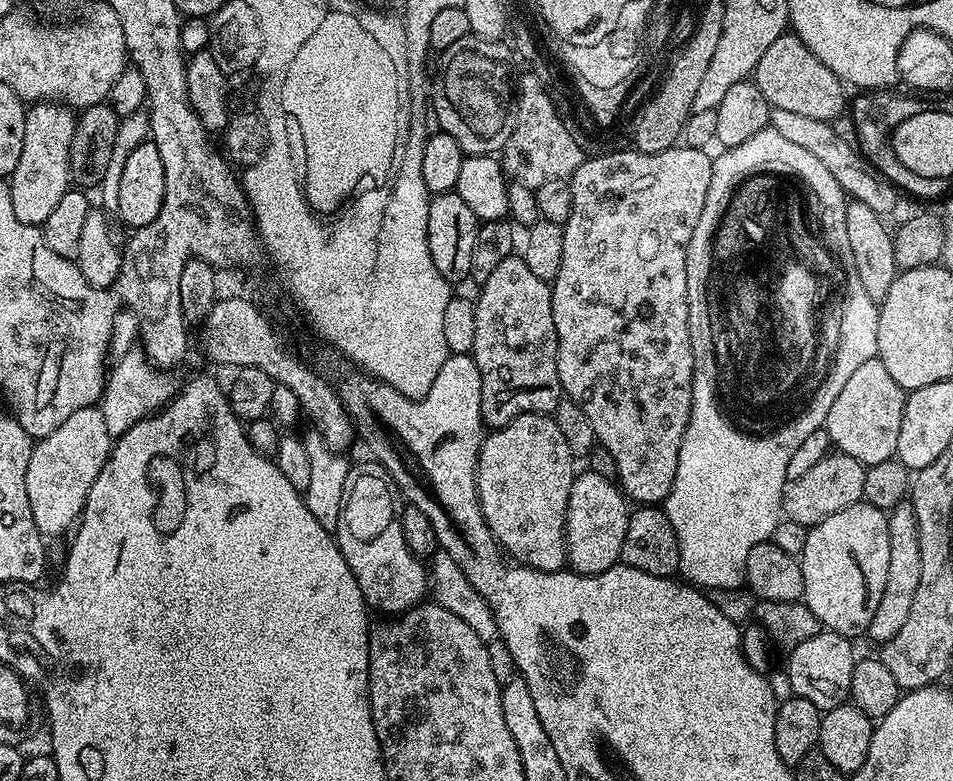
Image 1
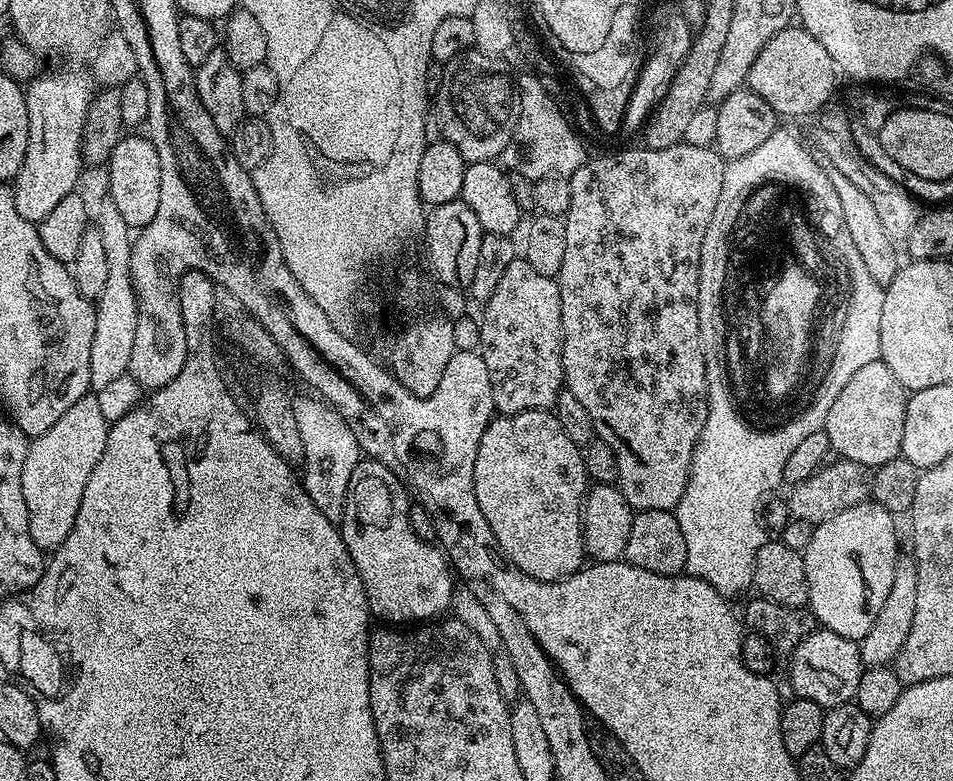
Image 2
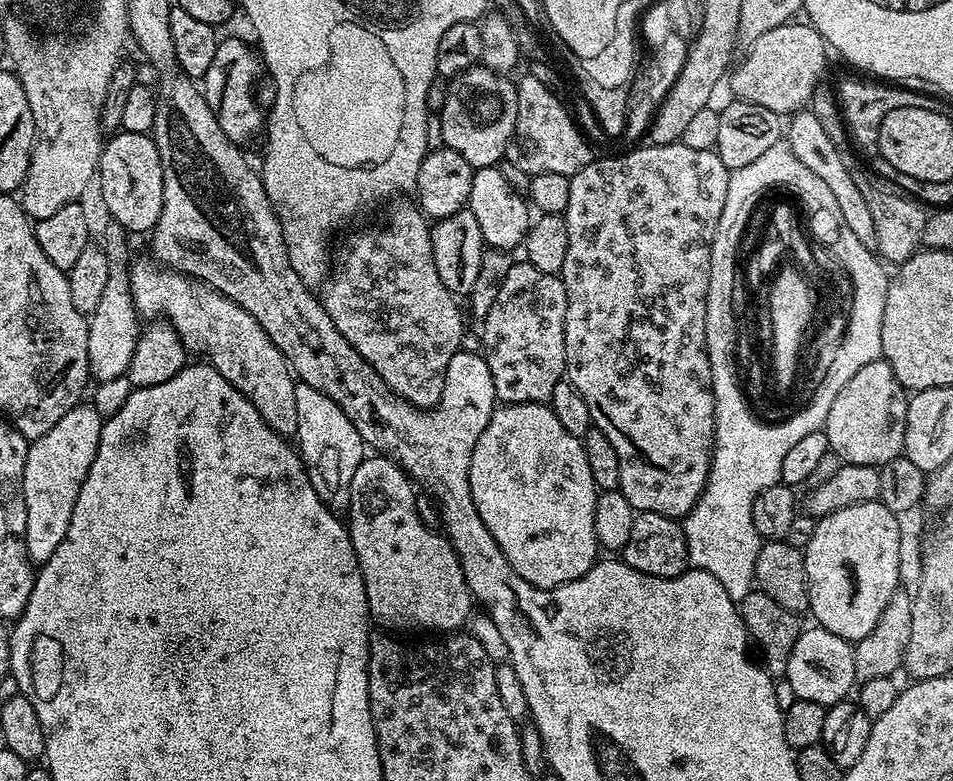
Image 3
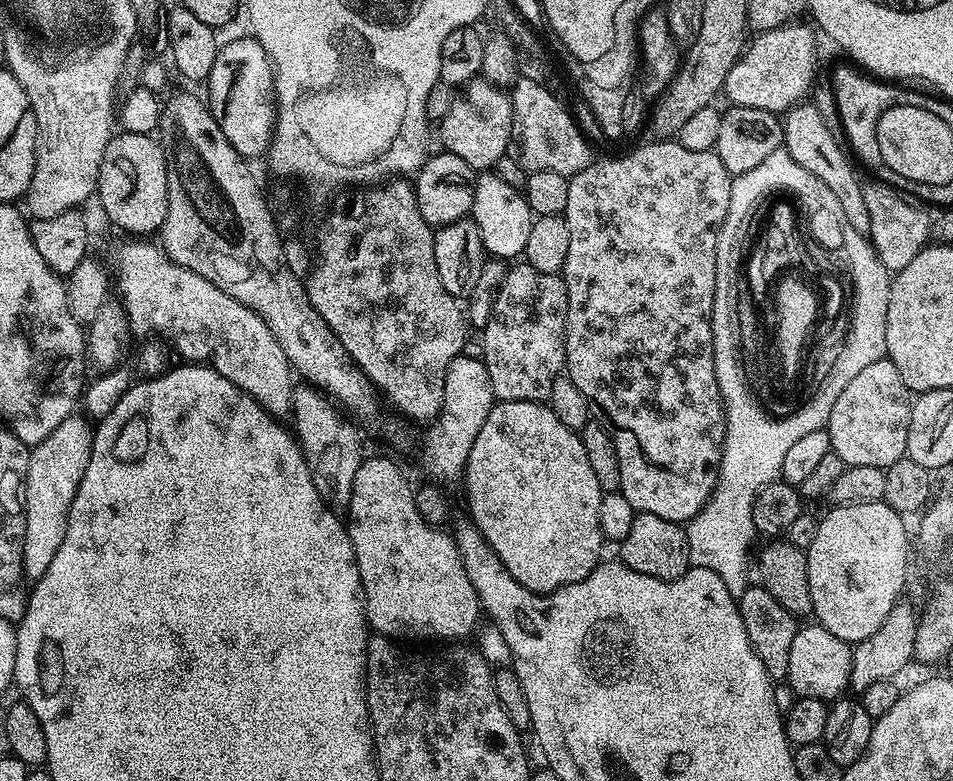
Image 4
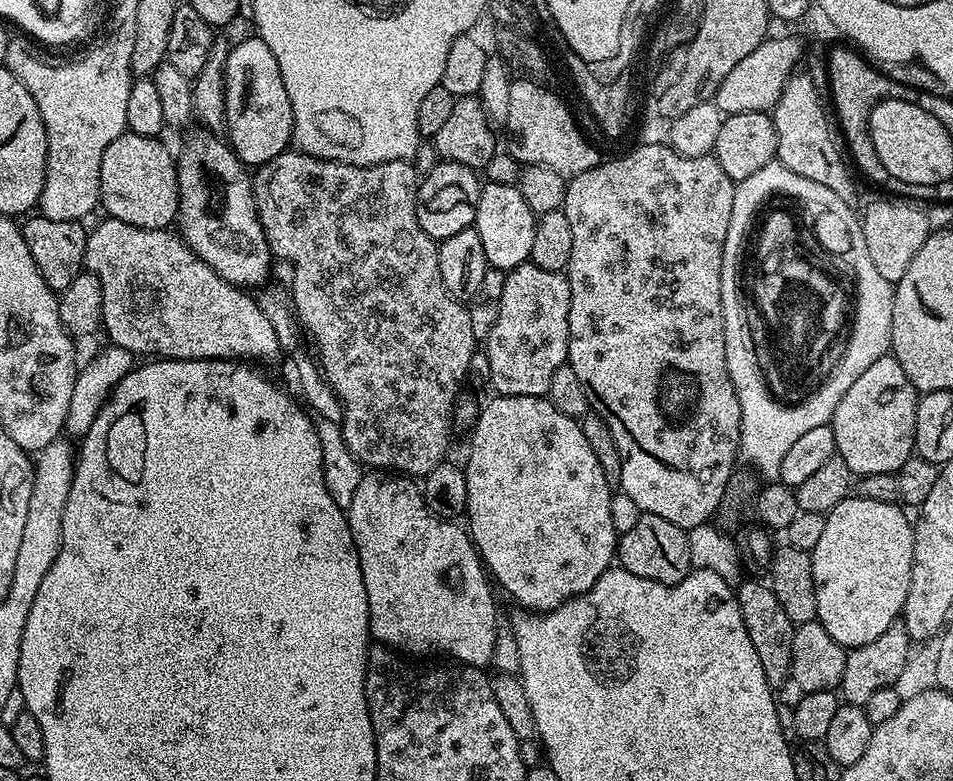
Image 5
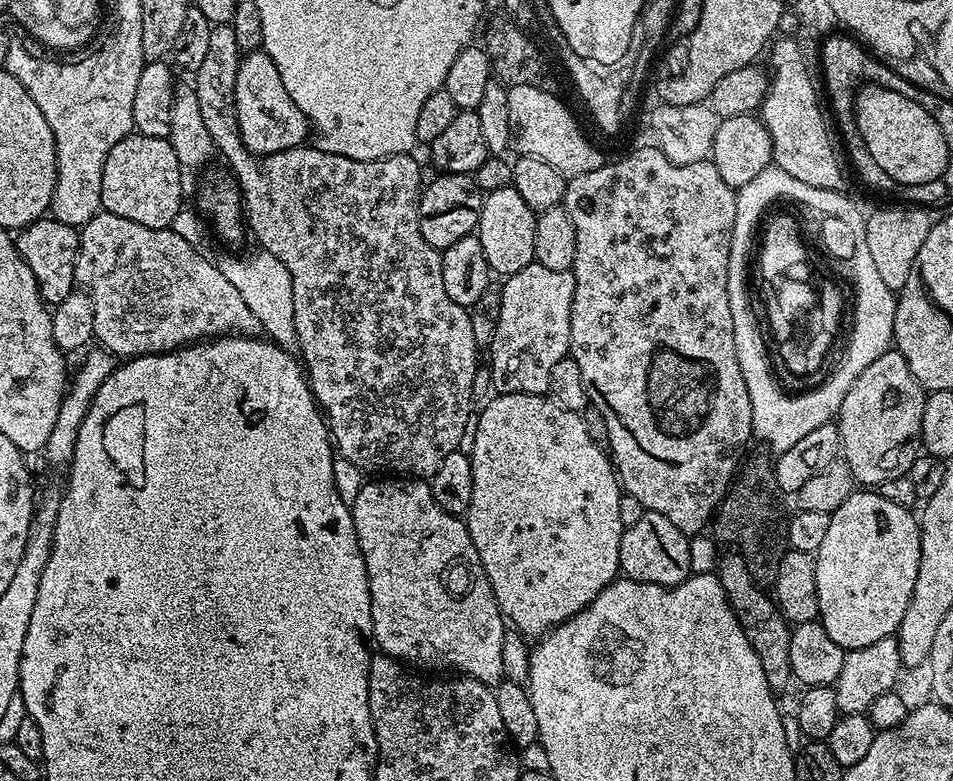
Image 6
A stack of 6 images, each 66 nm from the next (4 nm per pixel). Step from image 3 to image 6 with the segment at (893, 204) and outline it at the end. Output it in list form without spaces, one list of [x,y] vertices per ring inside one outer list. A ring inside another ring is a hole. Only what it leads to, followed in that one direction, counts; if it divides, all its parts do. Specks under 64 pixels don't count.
[[[900,206],[904,208],[880,208],[877,212],[868,212],[864,222],[864,237],[866,238],[866,250],[874,261],[878,275],[882,282],[886,282],[889,293],[899,293],[902,286],[906,286],[906,278],[910,278],[910,270],[916,265],[918,250],[922,250],[922,242],[926,242],[926,234],[930,234],[934,220],[928,217],[929,209],[924,206]]]

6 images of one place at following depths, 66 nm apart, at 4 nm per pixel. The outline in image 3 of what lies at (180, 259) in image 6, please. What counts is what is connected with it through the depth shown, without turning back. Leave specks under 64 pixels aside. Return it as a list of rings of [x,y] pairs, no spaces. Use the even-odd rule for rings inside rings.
[[[155,259],[131,261],[129,272],[129,290],[132,292],[133,306],[136,315],[141,321],[156,322],[163,318],[170,322],[173,333],[180,335],[180,340],[192,352],[205,352],[207,363],[226,382],[230,382],[232,388],[239,390],[241,396],[246,397],[250,403],[262,414],[262,418],[280,436],[285,438],[295,437],[298,430],[297,403],[294,402],[294,390],[297,381],[288,367],[286,358],[270,342],[266,330],[256,321],[242,306],[238,306],[235,300],[229,296],[223,296],[215,288],[211,288],[202,280],[186,276],[182,272],[176,272],[173,268],[161,266]]]

